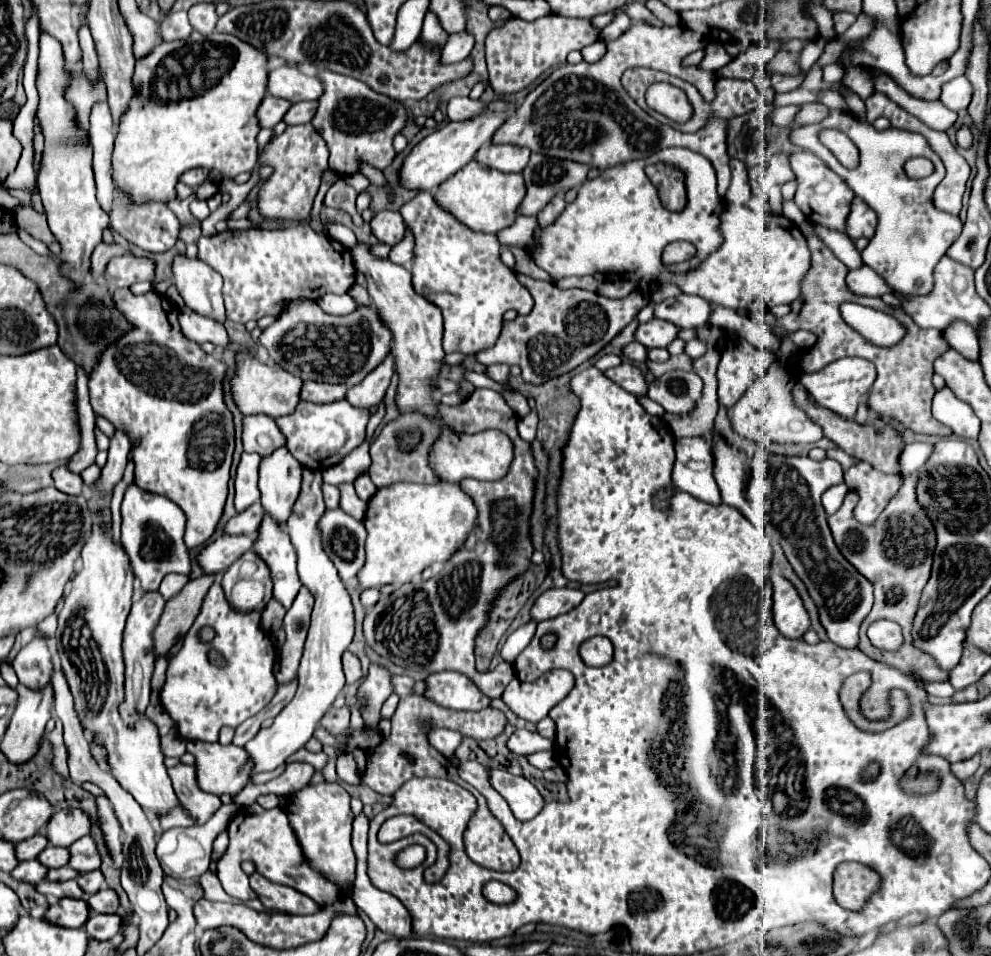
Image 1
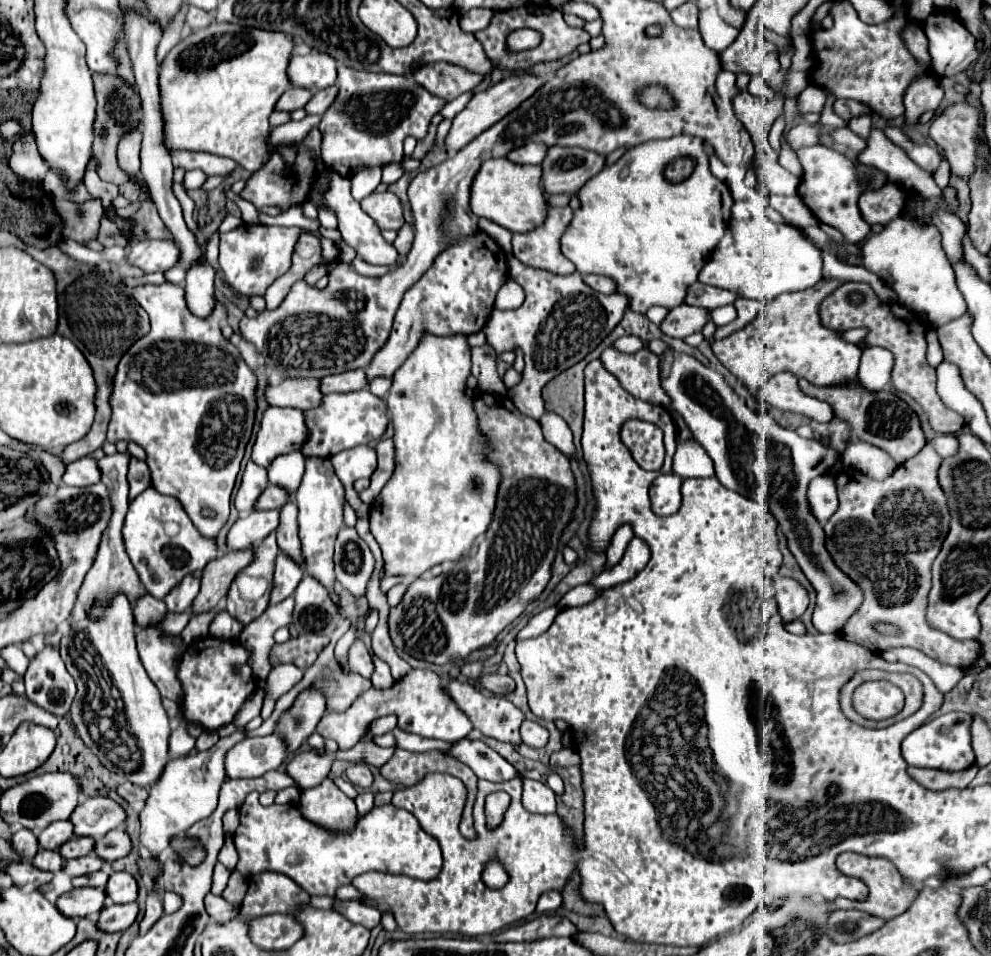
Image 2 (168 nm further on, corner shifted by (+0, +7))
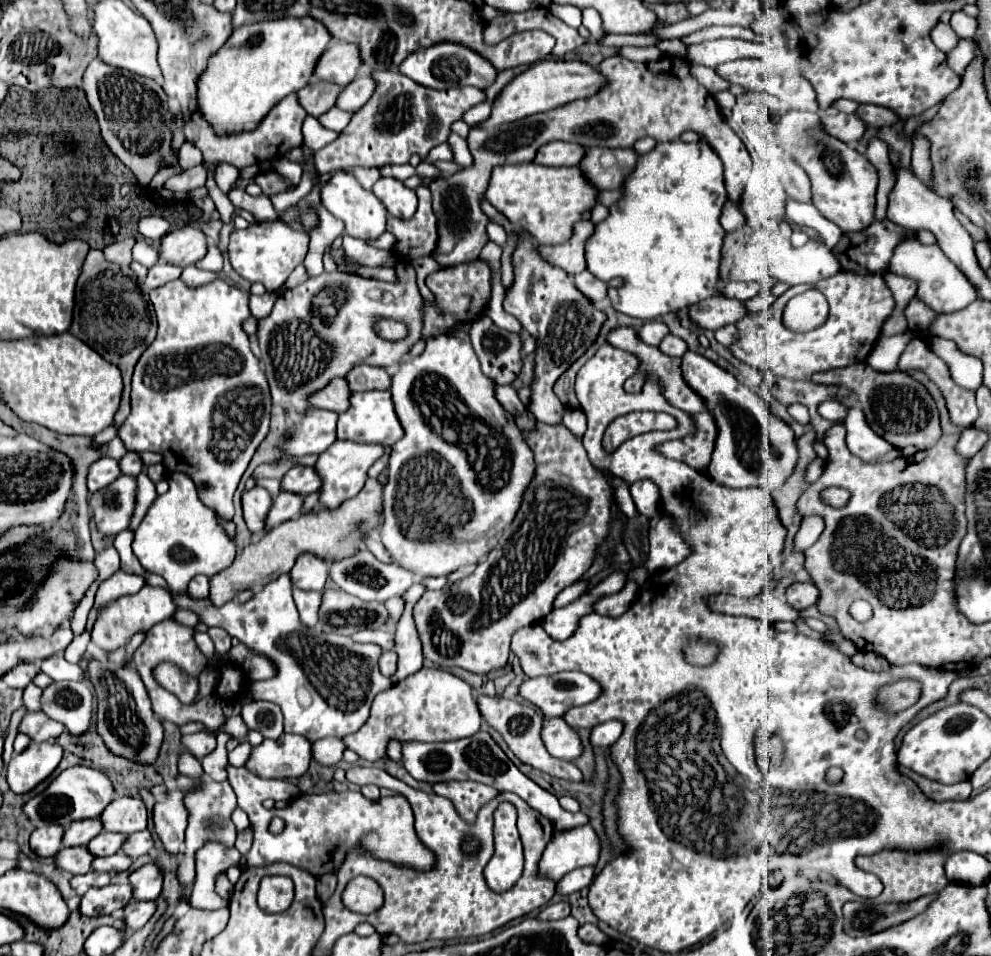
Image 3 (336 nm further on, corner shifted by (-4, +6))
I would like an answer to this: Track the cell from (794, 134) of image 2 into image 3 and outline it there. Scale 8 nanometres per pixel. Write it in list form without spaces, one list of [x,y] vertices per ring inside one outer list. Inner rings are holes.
[[[839,112],[837,116],[823,116],[821,120],[829,134],[833,134],[835,138],[839,138],[847,144],[855,144],[865,134],[865,128],[867,128],[867,124],[863,122],[863,118],[859,114]]]

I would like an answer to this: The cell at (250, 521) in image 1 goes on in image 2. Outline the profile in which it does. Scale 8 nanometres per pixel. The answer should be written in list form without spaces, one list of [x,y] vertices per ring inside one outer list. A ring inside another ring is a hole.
[[[267,487],[261,497],[255,503],[255,509],[279,509],[279,505],[283,505],[283,501],[287,501],[287,493],[283,493],[283,489],[275,489],[275,487]]]

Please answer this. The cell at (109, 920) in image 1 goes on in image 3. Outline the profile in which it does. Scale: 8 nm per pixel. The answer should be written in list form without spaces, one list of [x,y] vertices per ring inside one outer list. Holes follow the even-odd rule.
[[[131,900],[129,906],[125,906],[125,924],[127,928],[139,930],[147,924],[147,920],[155,914],[157,904],[145,902],[145,900]]]

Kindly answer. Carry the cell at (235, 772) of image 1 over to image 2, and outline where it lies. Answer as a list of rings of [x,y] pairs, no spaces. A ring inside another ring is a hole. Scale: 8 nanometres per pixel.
[[[247,737],[227,751],[225,773],[229,779],[261,777],[263,773],[277,769],[285,759],[287,749],[279,737]]]

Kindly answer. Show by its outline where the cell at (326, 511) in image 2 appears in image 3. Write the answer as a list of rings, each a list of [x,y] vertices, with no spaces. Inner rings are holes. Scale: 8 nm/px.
[[[337,440],[335,446],[329,446],[317,460],[315,468],[319,476],[323,478],[321,486],[321,506],[335,508],[339,502],[345,502],[347,498],[353,498],[365,484],[367,480],[367,470],[371,468],[373,462],[381,460],[385,456],[385,446],[383,444],[365,444],[365,442],[353,442],[353,440]]]

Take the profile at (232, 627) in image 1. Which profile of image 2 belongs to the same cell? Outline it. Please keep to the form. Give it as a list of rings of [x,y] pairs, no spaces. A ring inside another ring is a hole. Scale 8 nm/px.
[[[205,637],[191,643],[185,649],[177,669],[177,679],[183,687],[183,701],[181,701],[183,717],[191,723],[201,725],[207,731],[217,731],[229,725],[237,715],[237,711],[241,709],[241,705],[257,687],[253,669],[247,665],[249,657],[251,657],[251,651],[245,649],[235,639],[221,641],[221,639]],[[233,665],[239,667],[237,675],[231,673]]]

